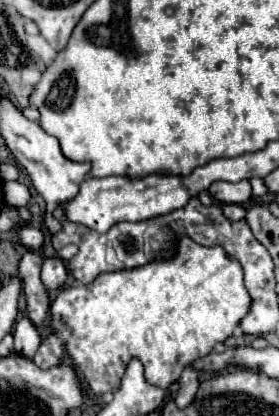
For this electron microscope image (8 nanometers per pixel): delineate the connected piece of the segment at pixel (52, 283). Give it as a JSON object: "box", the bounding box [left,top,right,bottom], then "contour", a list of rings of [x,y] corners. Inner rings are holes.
{"box":[41,257,67,289],"contour":[[[49,257],[43,263],[43,271],[41,271],[41,279],[45,283],[47,289],[57,289],[65,283],[67,279],[67,265],[63,259],[59,257]]]}

